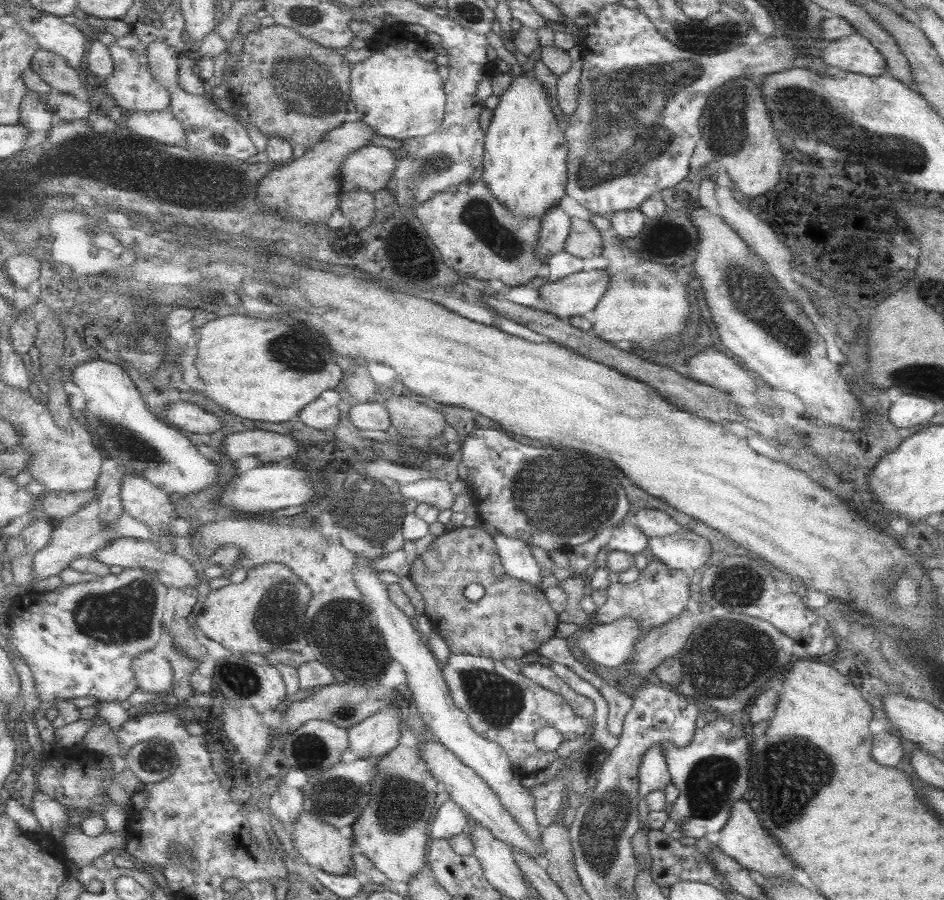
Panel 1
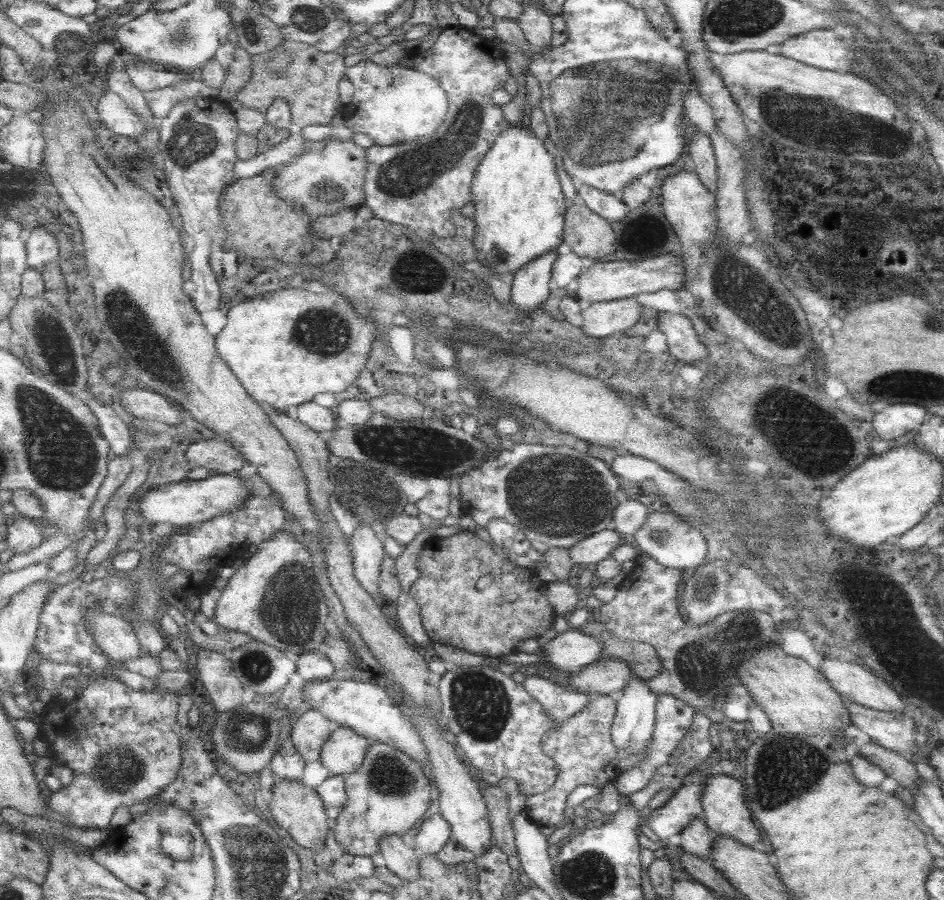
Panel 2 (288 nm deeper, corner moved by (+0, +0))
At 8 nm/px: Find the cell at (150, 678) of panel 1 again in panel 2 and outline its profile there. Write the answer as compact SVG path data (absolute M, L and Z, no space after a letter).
M91 610L91 614L87 614L87 624L89 632L95 636L95 642L115 662L115 666L121 666L125 660L143 656L139 636L129 620L123 620L115 614Z

